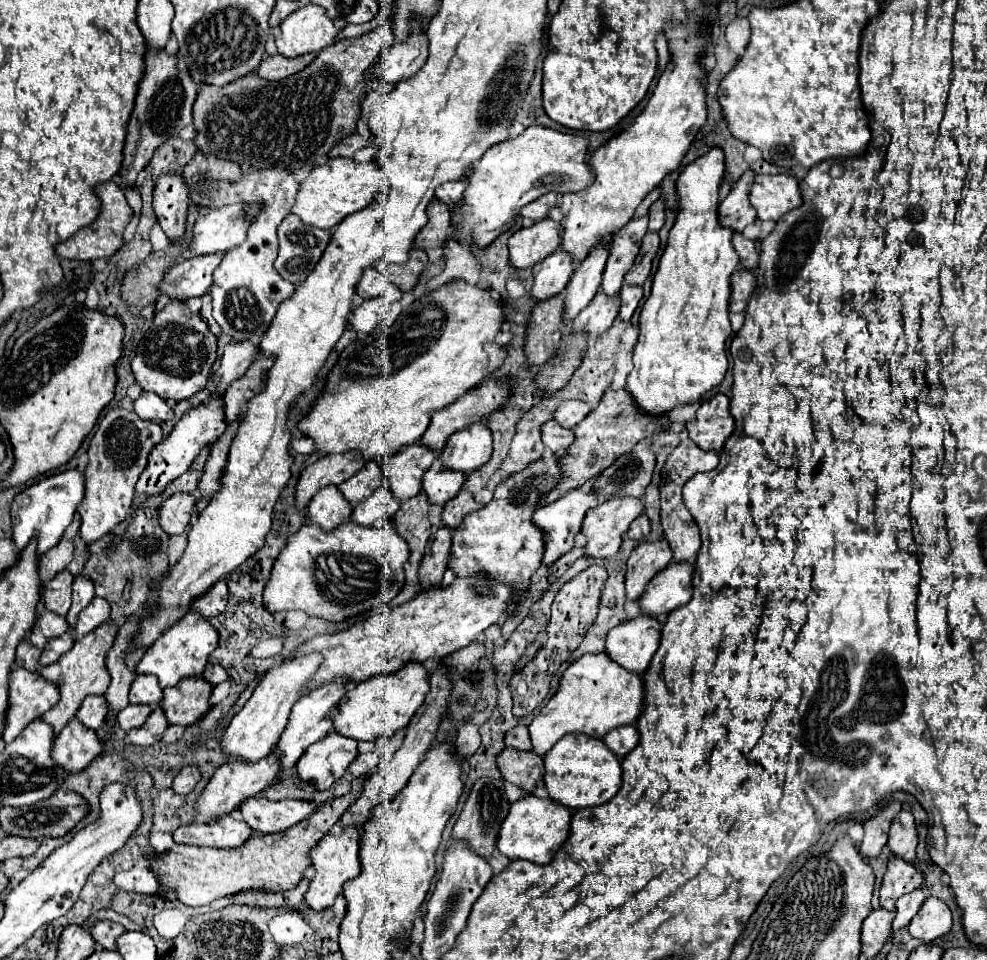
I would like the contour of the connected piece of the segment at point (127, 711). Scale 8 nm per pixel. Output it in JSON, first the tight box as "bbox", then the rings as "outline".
{"bbox":[116,704,152,732],"outline":[[[130,704],[130,706],[126,706],[126,708],[120,712],[120,716],[116,716],[116,720],[118,720],[118,726],[120,726],[124,732],[130,732],[132,728],[140,728],[140,726],[146,722],[146,718],[150,716],[150,712],[152,712],[150,706]]]}

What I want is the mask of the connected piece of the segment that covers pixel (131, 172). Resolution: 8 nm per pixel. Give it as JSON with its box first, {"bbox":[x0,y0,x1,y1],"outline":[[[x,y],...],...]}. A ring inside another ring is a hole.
{"bbox":[120,48,198,186],"outline":[[[150,48],[146,54],[146,72],[138,86],[136,106],[128,122],[128,138],[124,146],[124,162],[120,176],[126,180],[126,186],[136,182],[136,176],[152,160],[154,150],[160,148],[168,138],[178,136],[182,128],[192,124],[192,104],[196,100],[198,84],[192,80],[188,68],[168,54],[164,48]]]}

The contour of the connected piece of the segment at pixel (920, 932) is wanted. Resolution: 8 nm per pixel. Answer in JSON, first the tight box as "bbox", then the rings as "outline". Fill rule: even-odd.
{"bbox":[908,896,952,942],"outline":[[[930,896],[928,902],[924,902],[924,906],[908,924],[908,932],[914,938],[924,940],[924,942],[942,938],[944,934],[950,932],[950,928],[952,928],[952,912],[942,900],[934,896]]]}

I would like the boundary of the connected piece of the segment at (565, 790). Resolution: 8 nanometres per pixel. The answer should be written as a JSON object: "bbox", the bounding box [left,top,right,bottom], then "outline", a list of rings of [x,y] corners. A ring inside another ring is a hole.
{"bbox":[544,724,640,810],"outline":[[[634,724],[620,726],[610,730],[602,740],[588,738],[586,734],[566,734],[544,754],[544,770],[546,770],[544,784],[552,800],[568,806],[570,810],[578,810],[586,806],[600,806],[620,790],[622,786],[620,760],[638,746],[640,732]]]}

